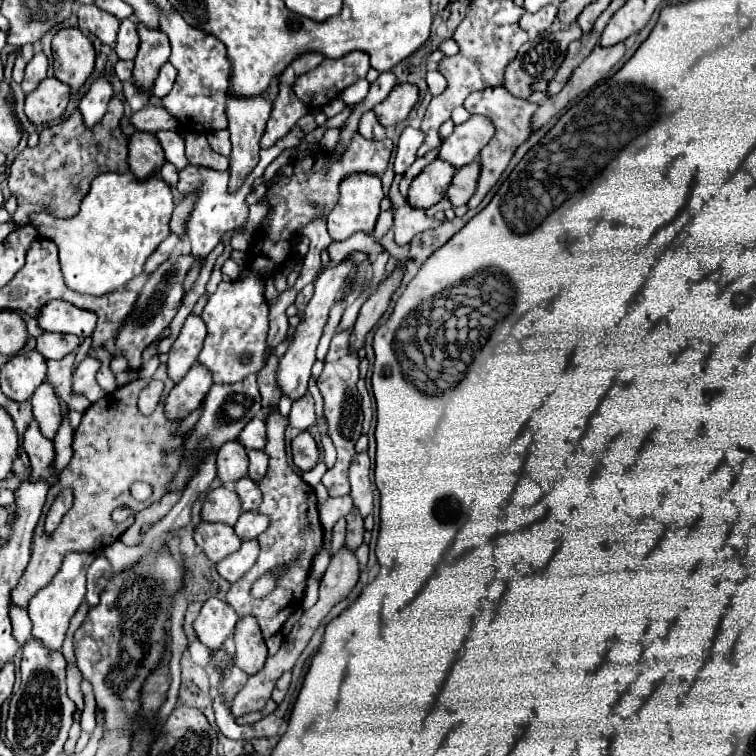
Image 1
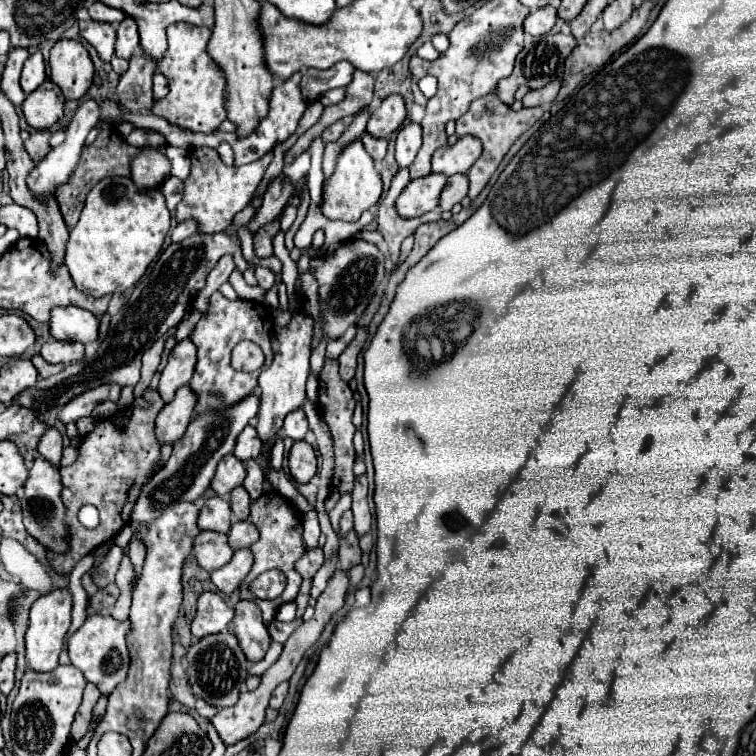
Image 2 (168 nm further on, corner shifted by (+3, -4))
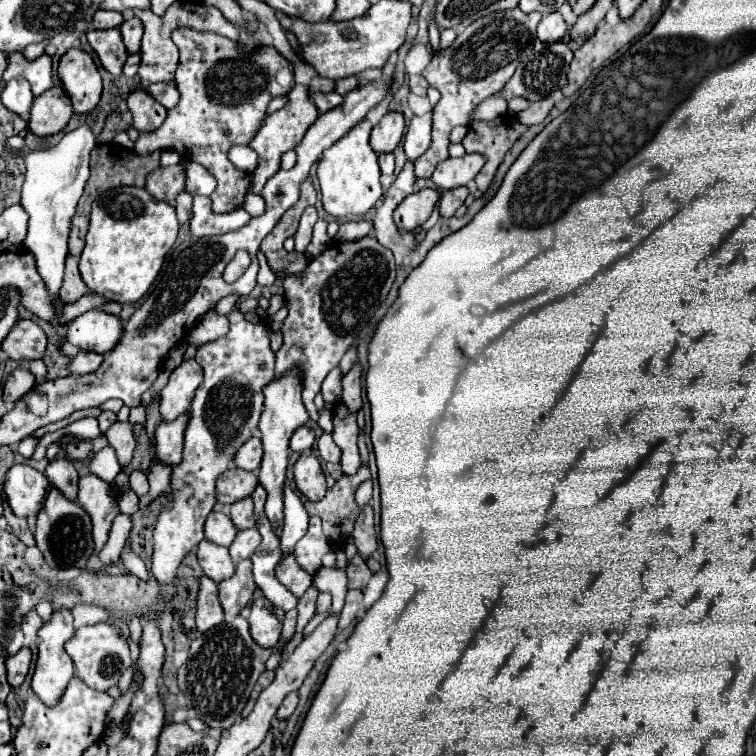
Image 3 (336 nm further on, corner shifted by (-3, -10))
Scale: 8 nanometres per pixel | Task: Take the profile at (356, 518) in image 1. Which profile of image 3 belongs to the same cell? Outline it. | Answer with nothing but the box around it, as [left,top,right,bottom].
[347,554,371,588]

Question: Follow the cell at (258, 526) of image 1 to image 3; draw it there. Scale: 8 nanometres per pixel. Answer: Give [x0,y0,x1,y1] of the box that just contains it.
[229,528,261,564]

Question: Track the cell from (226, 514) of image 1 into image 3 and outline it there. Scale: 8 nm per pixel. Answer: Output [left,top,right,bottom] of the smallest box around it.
[205,512,237,546]

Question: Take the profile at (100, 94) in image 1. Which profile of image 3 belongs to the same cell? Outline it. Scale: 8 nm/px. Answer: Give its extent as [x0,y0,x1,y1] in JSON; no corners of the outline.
[5,124,97,294]

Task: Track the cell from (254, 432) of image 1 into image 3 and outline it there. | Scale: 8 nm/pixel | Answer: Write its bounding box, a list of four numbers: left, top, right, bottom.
[235,436,263,472]

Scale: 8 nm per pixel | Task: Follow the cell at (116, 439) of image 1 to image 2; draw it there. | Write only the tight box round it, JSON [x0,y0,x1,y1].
[47,390,165,574]

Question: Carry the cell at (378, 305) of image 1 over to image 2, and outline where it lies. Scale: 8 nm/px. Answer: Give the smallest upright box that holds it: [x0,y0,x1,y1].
[339,328,367,382]

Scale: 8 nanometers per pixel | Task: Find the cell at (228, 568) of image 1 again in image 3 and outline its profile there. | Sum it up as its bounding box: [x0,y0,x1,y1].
[219,560,255,616]

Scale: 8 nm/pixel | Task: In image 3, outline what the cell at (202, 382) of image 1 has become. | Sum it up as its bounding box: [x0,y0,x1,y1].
[155,414,189,466]

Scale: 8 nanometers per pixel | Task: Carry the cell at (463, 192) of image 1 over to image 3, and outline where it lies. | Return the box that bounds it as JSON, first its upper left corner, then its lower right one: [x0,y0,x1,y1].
[439,186,469,218]

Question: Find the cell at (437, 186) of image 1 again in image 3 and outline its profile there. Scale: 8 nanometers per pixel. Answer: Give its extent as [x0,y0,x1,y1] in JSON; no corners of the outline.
[393,188,439,230]

